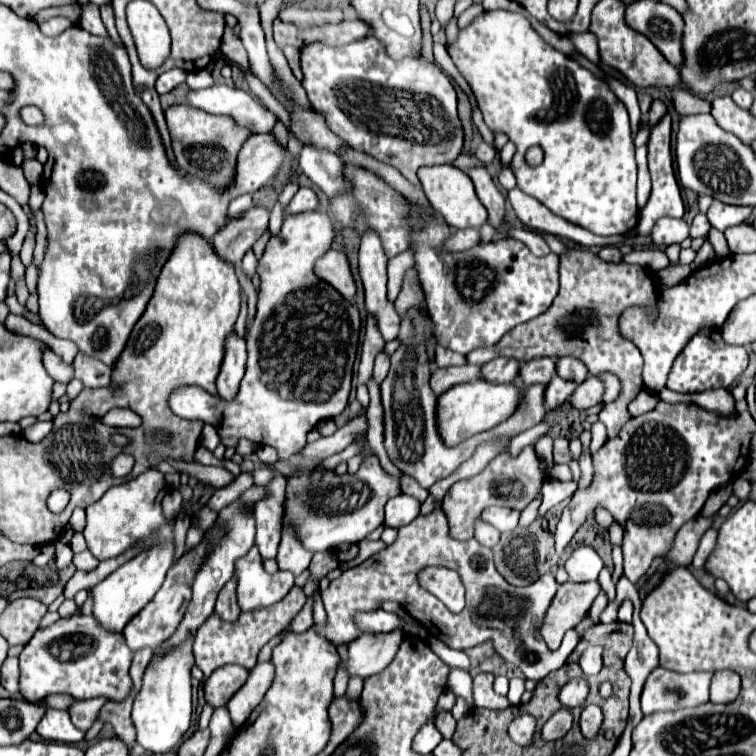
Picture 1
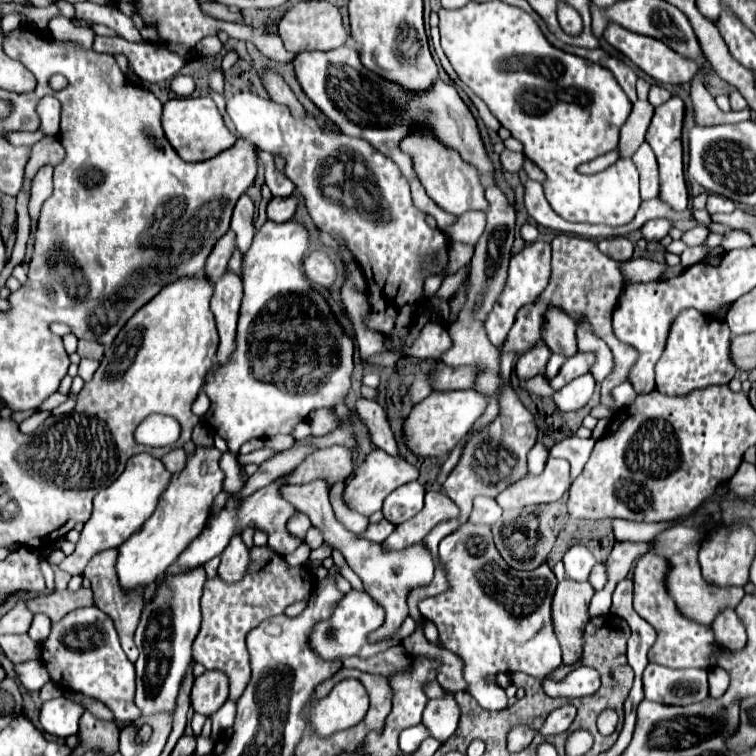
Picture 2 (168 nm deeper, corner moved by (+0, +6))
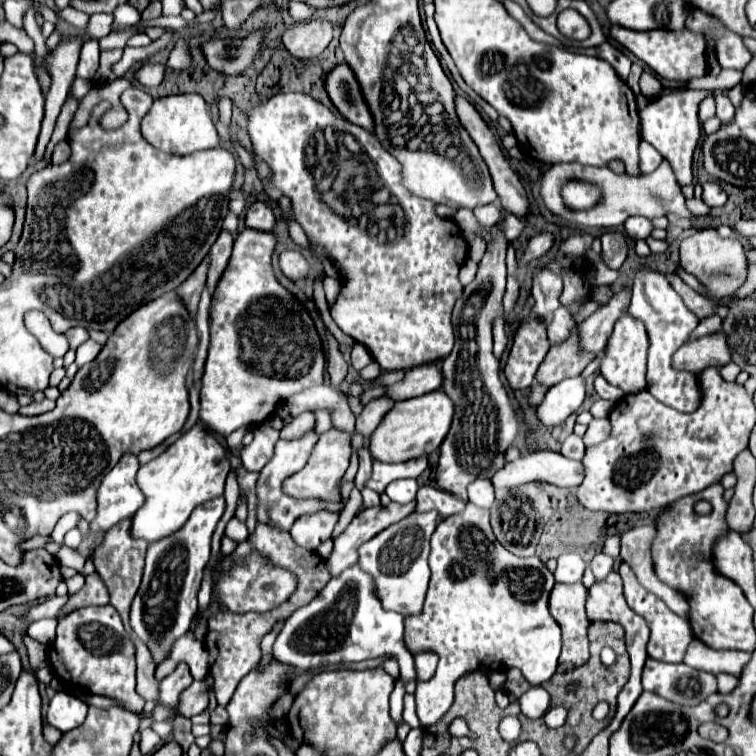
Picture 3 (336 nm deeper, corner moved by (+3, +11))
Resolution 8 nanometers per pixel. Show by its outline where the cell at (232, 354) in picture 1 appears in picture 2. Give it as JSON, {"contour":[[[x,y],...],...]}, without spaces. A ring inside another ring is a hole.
{"contour":[[[227,269],[227,273],[215,281],[211,297],[211,311],[215,315],[217,333],[219,333],[217,363],[227,363],[231,353],[235,351],[235,327],[237,327],[241,297],[243,297],[241,279],[237,273]]]}

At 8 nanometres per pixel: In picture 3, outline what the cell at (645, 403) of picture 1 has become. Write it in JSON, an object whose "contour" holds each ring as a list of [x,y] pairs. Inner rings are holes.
{"contour":[[[598,376],[598,378],[596,378],[594,388],[596,388],[596,392],[598,392],[598,396],[600,396],[600,398],[610,400],[610,402],[618,402],[618,400],[624,396],[624,392],[620,392],[620,388],[616,388],[616,386],[608,384],[608,382],[604,380],[604,376]]]}

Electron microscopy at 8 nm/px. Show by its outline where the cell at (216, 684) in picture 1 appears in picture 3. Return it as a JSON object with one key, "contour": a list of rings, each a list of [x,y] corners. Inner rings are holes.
{"contour":[[[194,680],[182,694],[180,694],[180,714],[192,718],[208,708],[208,684],[206,680]]]}

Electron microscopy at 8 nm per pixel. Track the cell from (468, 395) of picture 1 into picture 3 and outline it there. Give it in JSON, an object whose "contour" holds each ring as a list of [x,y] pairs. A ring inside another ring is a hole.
{"contour":[[[434,390],[418,398],[396,402],[396,408],[392,408],[392,412],[384,418],[384,424],[380,424],[380,428],[376,428],[370,436],[372,458],[384,462],[406,462],[436,452],[452,426],[452,416],[454,402],[444,390]]]}

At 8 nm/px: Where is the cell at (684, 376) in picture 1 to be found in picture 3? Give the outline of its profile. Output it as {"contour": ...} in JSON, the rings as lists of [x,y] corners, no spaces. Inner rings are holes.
{"contour":[[[642,272],[634,278],[632,300],[630,300],[628,312],[632,316],[636,316],[638,320],[644,320],[644,324],[648,328],[648,338],[650,338],[648,392],[670,408],[676,408],[680,412],[694,412],[702,402],[698,374],[674,368],[672,354],[682,344],[688,342],[688,338],[696,330],[700,318],[684,304],[684,300],[672,290],[672,286],[666,282],[666,278],[658,272]]]}

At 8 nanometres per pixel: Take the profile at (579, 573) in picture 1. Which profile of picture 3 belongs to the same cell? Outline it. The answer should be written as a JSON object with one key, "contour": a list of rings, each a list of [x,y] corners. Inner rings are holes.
{"contour":[[[566,552],[562,556],[558,556],[558,568],[554,572],[556,582],[564,582],[564,584],[574,584],[582,580],[586,562],[582,560],[582,556],[578,552]]]}

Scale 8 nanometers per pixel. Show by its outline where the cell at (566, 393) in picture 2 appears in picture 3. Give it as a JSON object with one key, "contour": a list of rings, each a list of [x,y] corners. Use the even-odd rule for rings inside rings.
{"contour":[[[582,376],[566,378],[552,386],[542,404],[538,406],[538,418],[546,426],[562,424],[572,412],[580,408],[586,394],[586,380]]]}

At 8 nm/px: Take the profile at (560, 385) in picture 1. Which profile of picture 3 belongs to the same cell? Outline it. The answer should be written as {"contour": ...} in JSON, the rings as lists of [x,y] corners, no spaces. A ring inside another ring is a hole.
{"contour":[[[624,290],[620,294],[614,294],[612,300],[598,308],[590,318],[586,318],[582,324],[578,324],[578,336],[580,336],[580,350],[598,354],[604,350],[608,336],[614,328],[614,322],[622,316],[622,312],[630,304],[630,290]]]}

